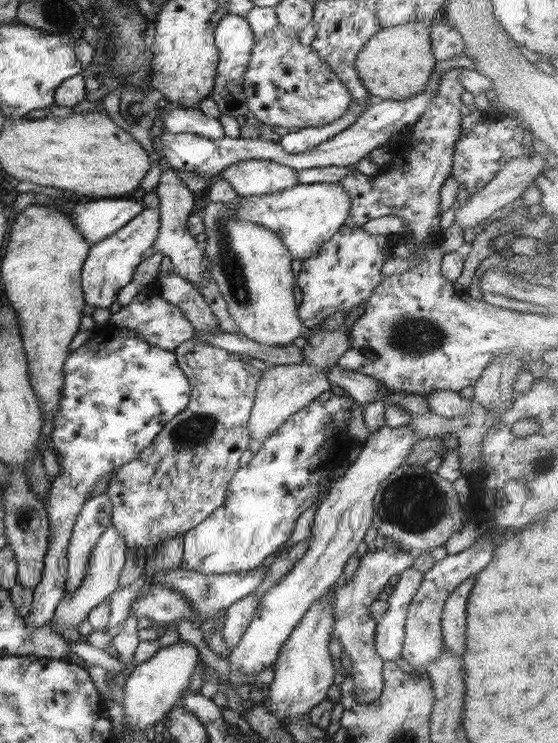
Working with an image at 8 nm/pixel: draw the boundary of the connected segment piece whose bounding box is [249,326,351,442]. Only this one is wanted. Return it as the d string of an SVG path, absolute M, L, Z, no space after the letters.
M341 326L336 330L319 330L307 339L307 345L302 349L304 360L299 368L283 368L281 365L269 366L263 373L262 378L258 381L257 391L255 394L254 407L249 418L249 429L252 439L262 442L266 437L272 436L293 414L296 414L302 408L307 408L323 392L330 391L328 370L337 364L341 355L348 350L349 338L351 334L345 331L346 328Z

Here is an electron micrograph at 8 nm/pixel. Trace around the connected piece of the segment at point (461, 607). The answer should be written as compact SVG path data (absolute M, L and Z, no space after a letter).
M475 576L467 578L459 584L444 604L441 617L441 628L444 648L457 657L464 654L466 640L466 606Z

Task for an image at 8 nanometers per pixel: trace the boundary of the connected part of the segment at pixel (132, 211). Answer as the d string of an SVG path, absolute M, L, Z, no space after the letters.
M104 198L71 204L67 212L80 234L89 243L96 244L126 226L144 209L144 203L133 199Z

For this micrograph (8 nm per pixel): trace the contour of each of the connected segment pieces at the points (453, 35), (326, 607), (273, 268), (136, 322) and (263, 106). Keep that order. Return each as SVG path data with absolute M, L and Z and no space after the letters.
M437 20L431 27L431 49L436 60L450 60L465 54L465 40L447 22Z
M341 583L332 585L323 595L310 606L306 616L300 620L298 626L284 646L279 650L279 655L274 666L274 681L265 686L268 688L269 699L262 703L280 720L281 726L293 718L308 714L309 710L328 699L328 689L334 684L334 662L328 645L333 639L332 627L334 627L334 601L335 587Z
M238 195L236 200L222 203L210 203L204 208L206 240L203 244L206 255L212 263L212 278L218 285L219 293L227 302L228 312L238 325L239 332L250 340L258 341L269 347L281 347L293 344L293 340L301 336L304 326L298 316L296 298L294 297L295 278L292 272L292 256L282 242L281 236L274 230L259 225L258 223L235 219L231 212L235 206L242 203L242 197Z
M154 282L145 285L144 289L140 290L128 305L111 314L109 322L116 327L136 330L149 345L173 351L182 342L194 337L195 328L178 306L161 297L160 291L156 287Z
M278 24L276 28L264 38L256 41L251 52L248 70L245 72L243 89L248 101L249 110L252 111L262 124L272 128L310 128L333 124L344 113L349 111L353 102L350 91L329 67L323 58L310 46L300 43L298 30L289 30Z

